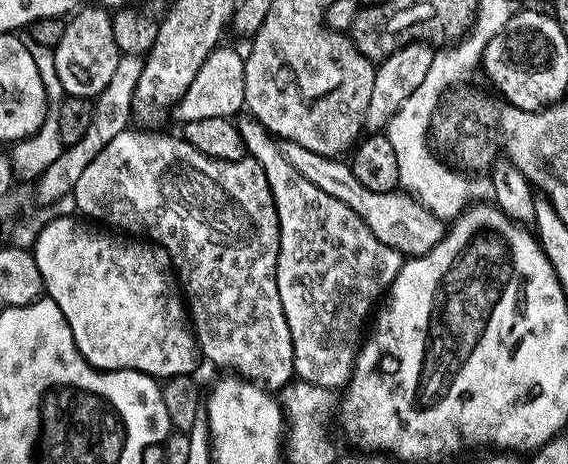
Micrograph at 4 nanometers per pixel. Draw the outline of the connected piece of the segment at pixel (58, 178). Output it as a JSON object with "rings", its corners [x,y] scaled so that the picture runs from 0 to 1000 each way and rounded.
{"rings":[[[213,119],[202,140],[202,159],[195,175],[188,175],[188,192],[181,192],[164,222],[160,244],[160,272],[153,276],[153,287],[146,287],[146,304],[132,304],[132,313],[113,319],[90,356],[62,388],[65,420],[72,427],[74,440],[95,438],[104,425],[127,420],[132,407],[132,390],[146,375],[146,364],[188,321],[188,313],[201,295],[210,295],[229,272],[234,250],[234,200],[238,183],[245,175],[245,157],[252,157],[252,127],[245,119]]]}

